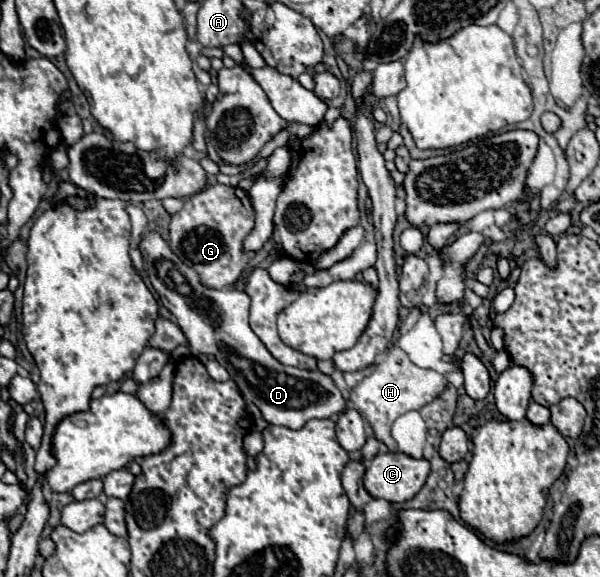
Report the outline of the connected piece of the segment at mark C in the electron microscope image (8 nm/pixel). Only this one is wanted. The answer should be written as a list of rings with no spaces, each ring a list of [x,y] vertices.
[[[378,454],[366,462],[364,488],[372,498],[388,502],[410,500],[426,482],[430,466],[424,458],[416,460],[406,454]]]

